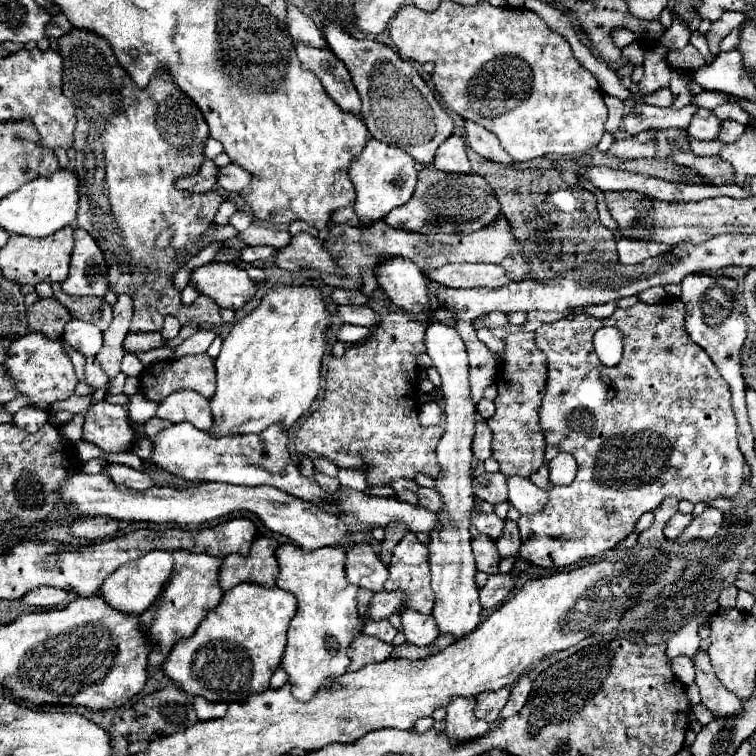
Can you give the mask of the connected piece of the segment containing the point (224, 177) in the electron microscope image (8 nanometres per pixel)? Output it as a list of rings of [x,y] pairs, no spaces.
[[[228,164],[228,166],[218,170],[218,180],[216,182],[228,192],[240,192],[250,184],[250,180],[252,180],[250,172],[246,172],[244,168],[240,168],[236,164]]]

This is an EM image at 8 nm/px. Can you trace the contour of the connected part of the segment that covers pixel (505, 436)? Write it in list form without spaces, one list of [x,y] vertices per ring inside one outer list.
[[[514,332],[506,338],[506,362],[496,378],[498,398],[496,414],[488,420],[492,430],[492,456],[500,464],[504,476],[530,476],[544,464],[544,434],[538,422],[538,408],[546,390],[548,360],[536,346],[534,336]]]

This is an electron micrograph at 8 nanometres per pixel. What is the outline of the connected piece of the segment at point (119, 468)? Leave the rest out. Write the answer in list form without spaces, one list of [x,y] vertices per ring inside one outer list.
[[[108,464],[108,476],[112,478],[112,482],[116,482],[118,486],[126,486],[126,488],[136,488],[136,490],[146,490],[152,488],[152,482],[148,478],[146,472],[138,472],[130,466],[122,466],[122,464]]]

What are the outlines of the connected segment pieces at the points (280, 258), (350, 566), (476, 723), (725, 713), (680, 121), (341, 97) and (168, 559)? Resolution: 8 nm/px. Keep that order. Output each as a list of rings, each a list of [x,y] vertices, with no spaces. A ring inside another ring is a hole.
[[[300,232],[292,236],[292,242],[288,242],[284,250],[276,250],[274,264],[282,270],[316,268],[324,272],[340,272],[340,268],[334,264],[330,254],[324,250],[322,240],[308,232]]]
[[[358,542],[352,550],[346,550],[346,576],[354,586],[380,592],[384,580],[388,578],[388,568],[368,544]]]
[[[452,698],[448,704],[448,716],[446,716],[446,736],[452,746],[460,746],[462,742],[470,742],[474,738],[480,738],[488,732],[488,722],[478,720],[474,716],[474,698]]]
[[[698,650],[692,658],[694,670],[696,670],[696,684],[700,688],[702,704],[712,712],[714,718],[728,718],[728,716],[738,716],[742,714],[742,702],[724,686],[718,682],[718,678],[712,672],[710,658],[706,650]]]
[[[636,100],[634,108],[630,110],[628,118],[624,118],[622,126],[632,136],[642,132],[642,130],[648,130],[648,128],[658,128],[658,130],[686,128],[690,124],[692,116],[696,114],[696,110],[698,110],[698,106],[694,106],[694,104],[684,106],[680,110],[672,110],[672,108],[648,106],[648,104]]]
[[[294,42],[294,46],[298,52],[300,64],[320,78],[320,82],[322,82],[324,90],[330,94],[330,98],[342,110],[360,114],[360,96],[352,84],[352,78],[346,70],[344,62],[340,62],[332,54],[330,48],[314,48],[304,42]]]
[[[152,550],[146,556],[118,568],[116,572],[110,574],[108,580],[104,580],[102,588],[100,588],[100,596],[106,598],[106,602],[118,610],[118,612],[126,612],[126,614],[142,614],[144,610],[148,610],[154,600],[160,596],[164,584],[168,582],[172,572],[172,552],[166,550]]]

